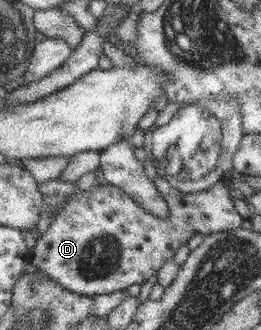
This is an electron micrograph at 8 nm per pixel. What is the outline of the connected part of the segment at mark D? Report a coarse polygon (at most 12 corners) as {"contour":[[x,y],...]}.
{"contour":[[221,181],[70,194],[30,262],[68,292],[126,290],[192,235],[244,221]]}

